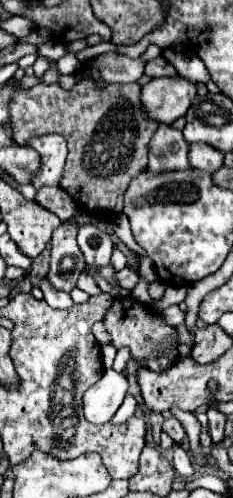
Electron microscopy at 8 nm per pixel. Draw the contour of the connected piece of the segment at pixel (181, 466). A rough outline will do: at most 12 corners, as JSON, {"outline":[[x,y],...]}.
{"outline":[[173,444],[173,464],[181,478],[193,478],[189,452]]}

